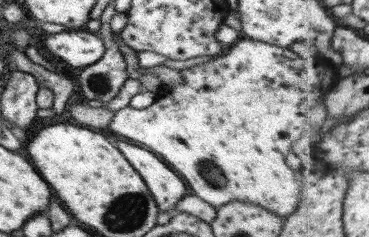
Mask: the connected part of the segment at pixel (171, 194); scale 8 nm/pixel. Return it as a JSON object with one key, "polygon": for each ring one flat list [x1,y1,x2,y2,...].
{"polygon":[[115,141,115,145,145,182,156,201,159,213,173,211,174,205,187,191,177,173,168,164,155,157,153,152,131,144,131,141]]}

